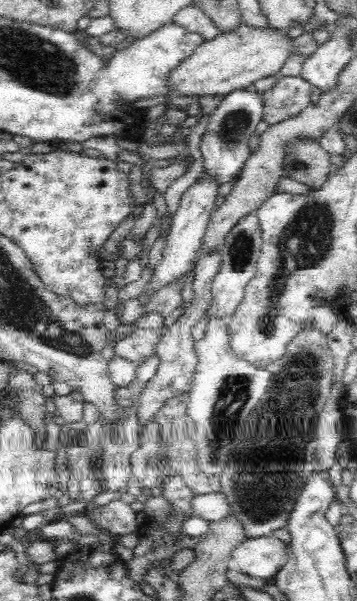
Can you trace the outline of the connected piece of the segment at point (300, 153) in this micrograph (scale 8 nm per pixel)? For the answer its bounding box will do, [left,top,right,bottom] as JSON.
[283,139,333,190]

